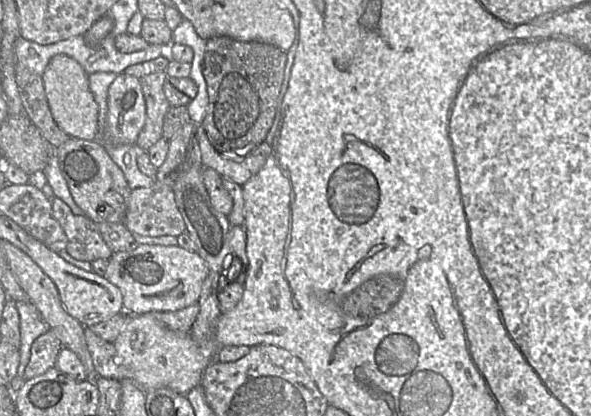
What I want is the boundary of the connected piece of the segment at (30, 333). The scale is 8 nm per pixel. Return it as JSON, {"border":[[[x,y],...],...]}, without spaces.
{"border":[[[16,302],[20,319],[20,363],[18,376],[24,377],[25,368],[29,362],[30,350],[33,342],[49,330],[48,325],[41,317],[37,308],[30,302]]]}

